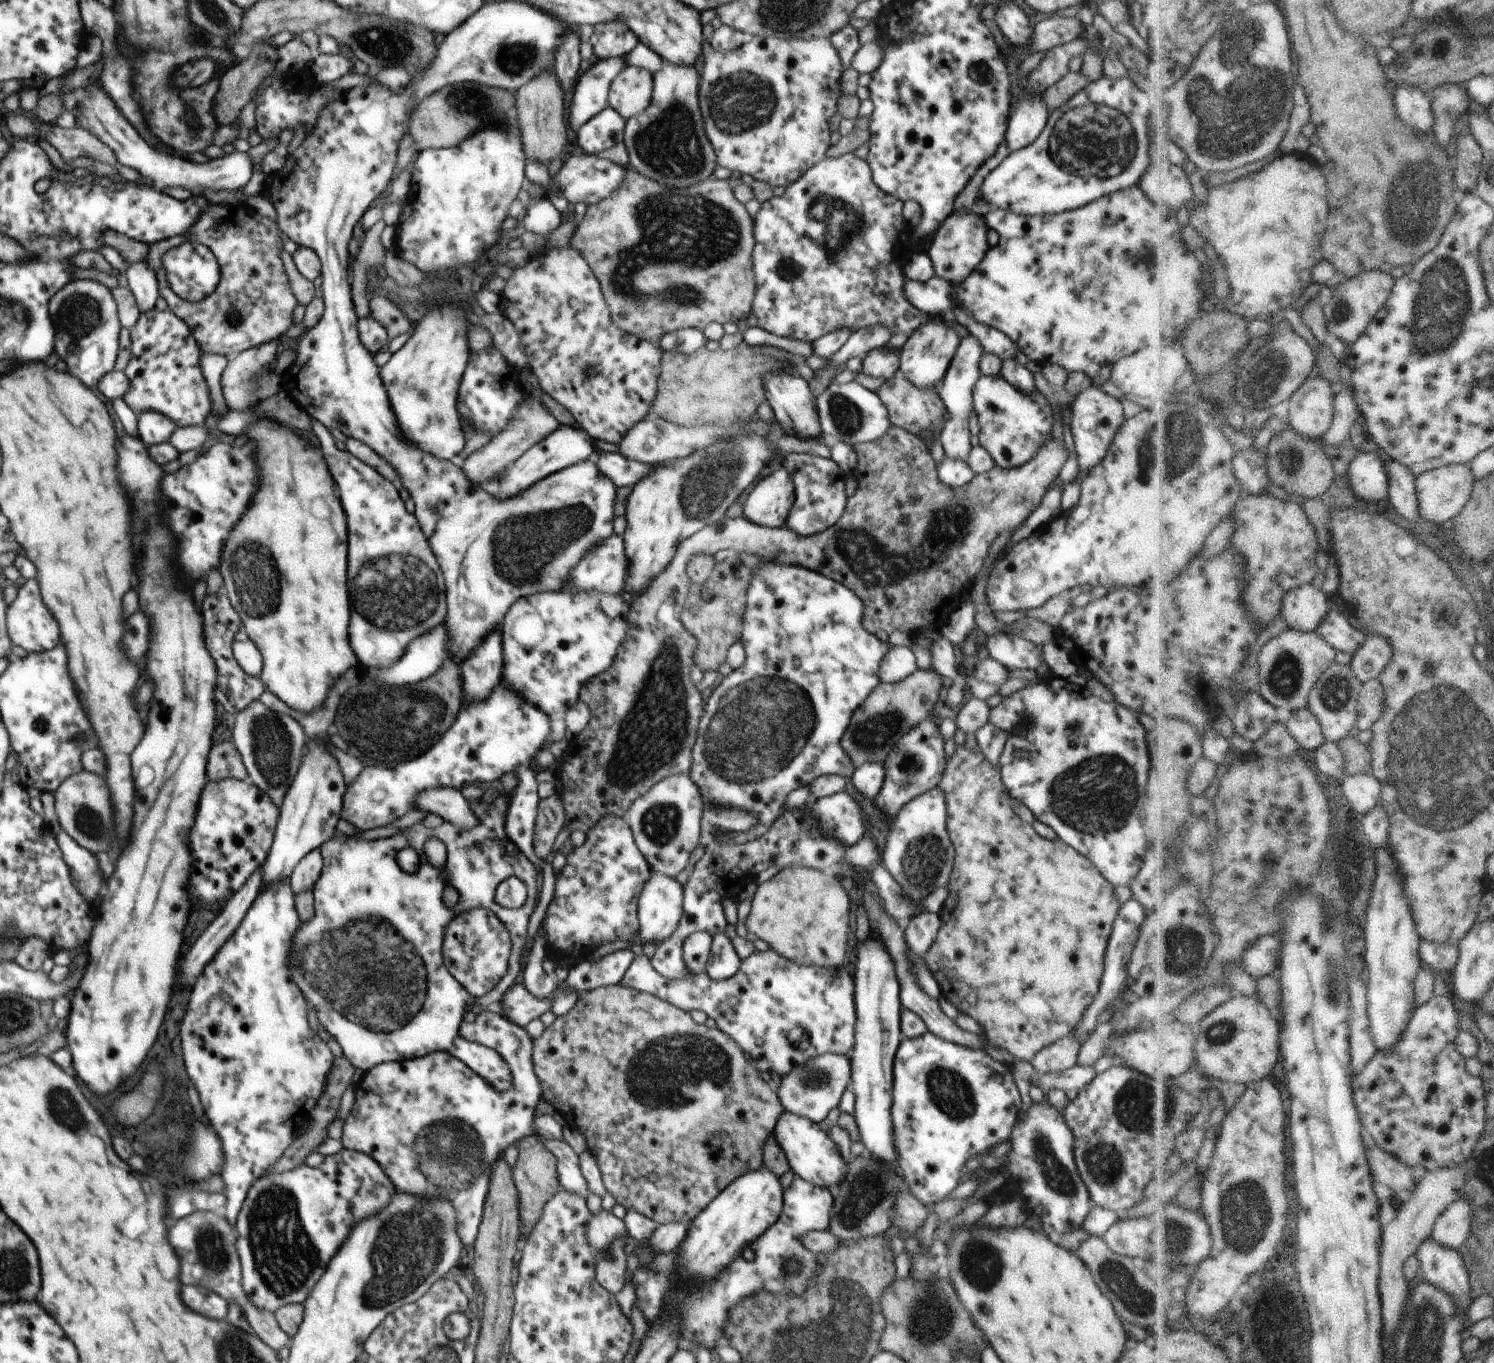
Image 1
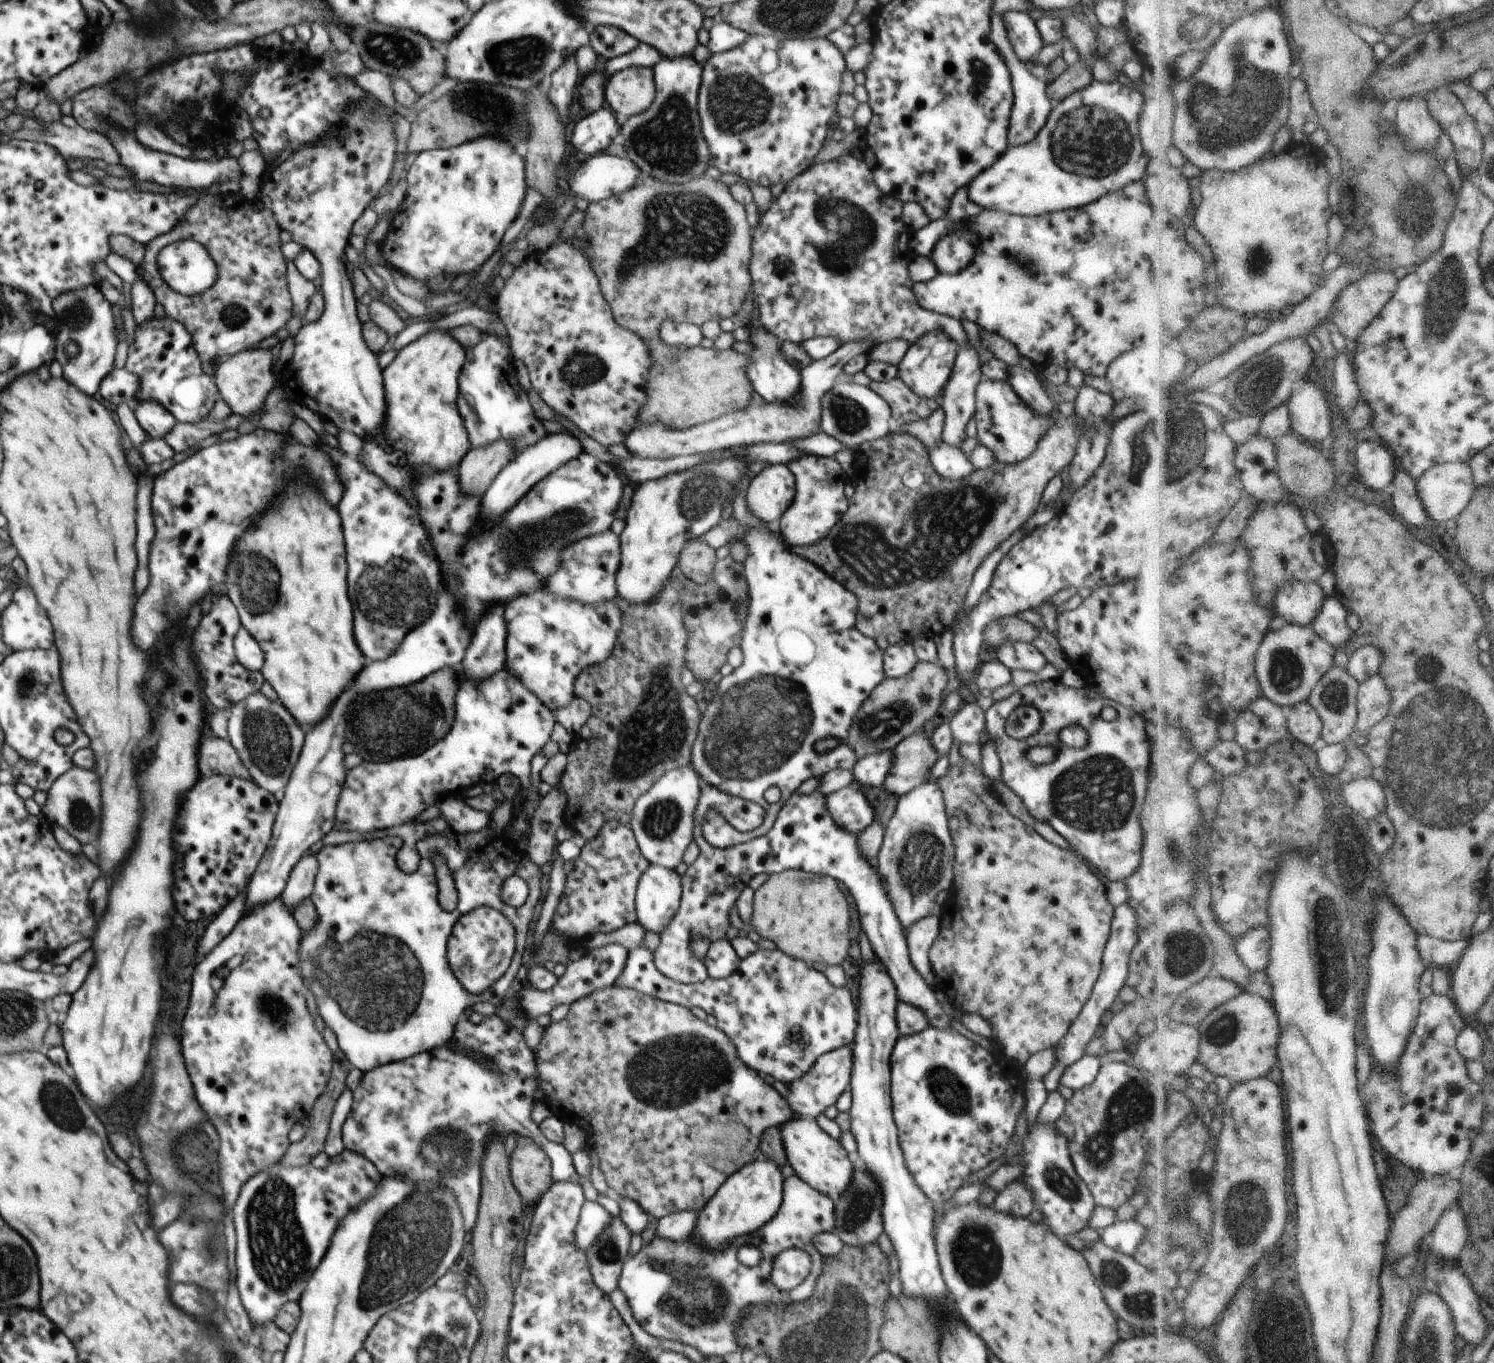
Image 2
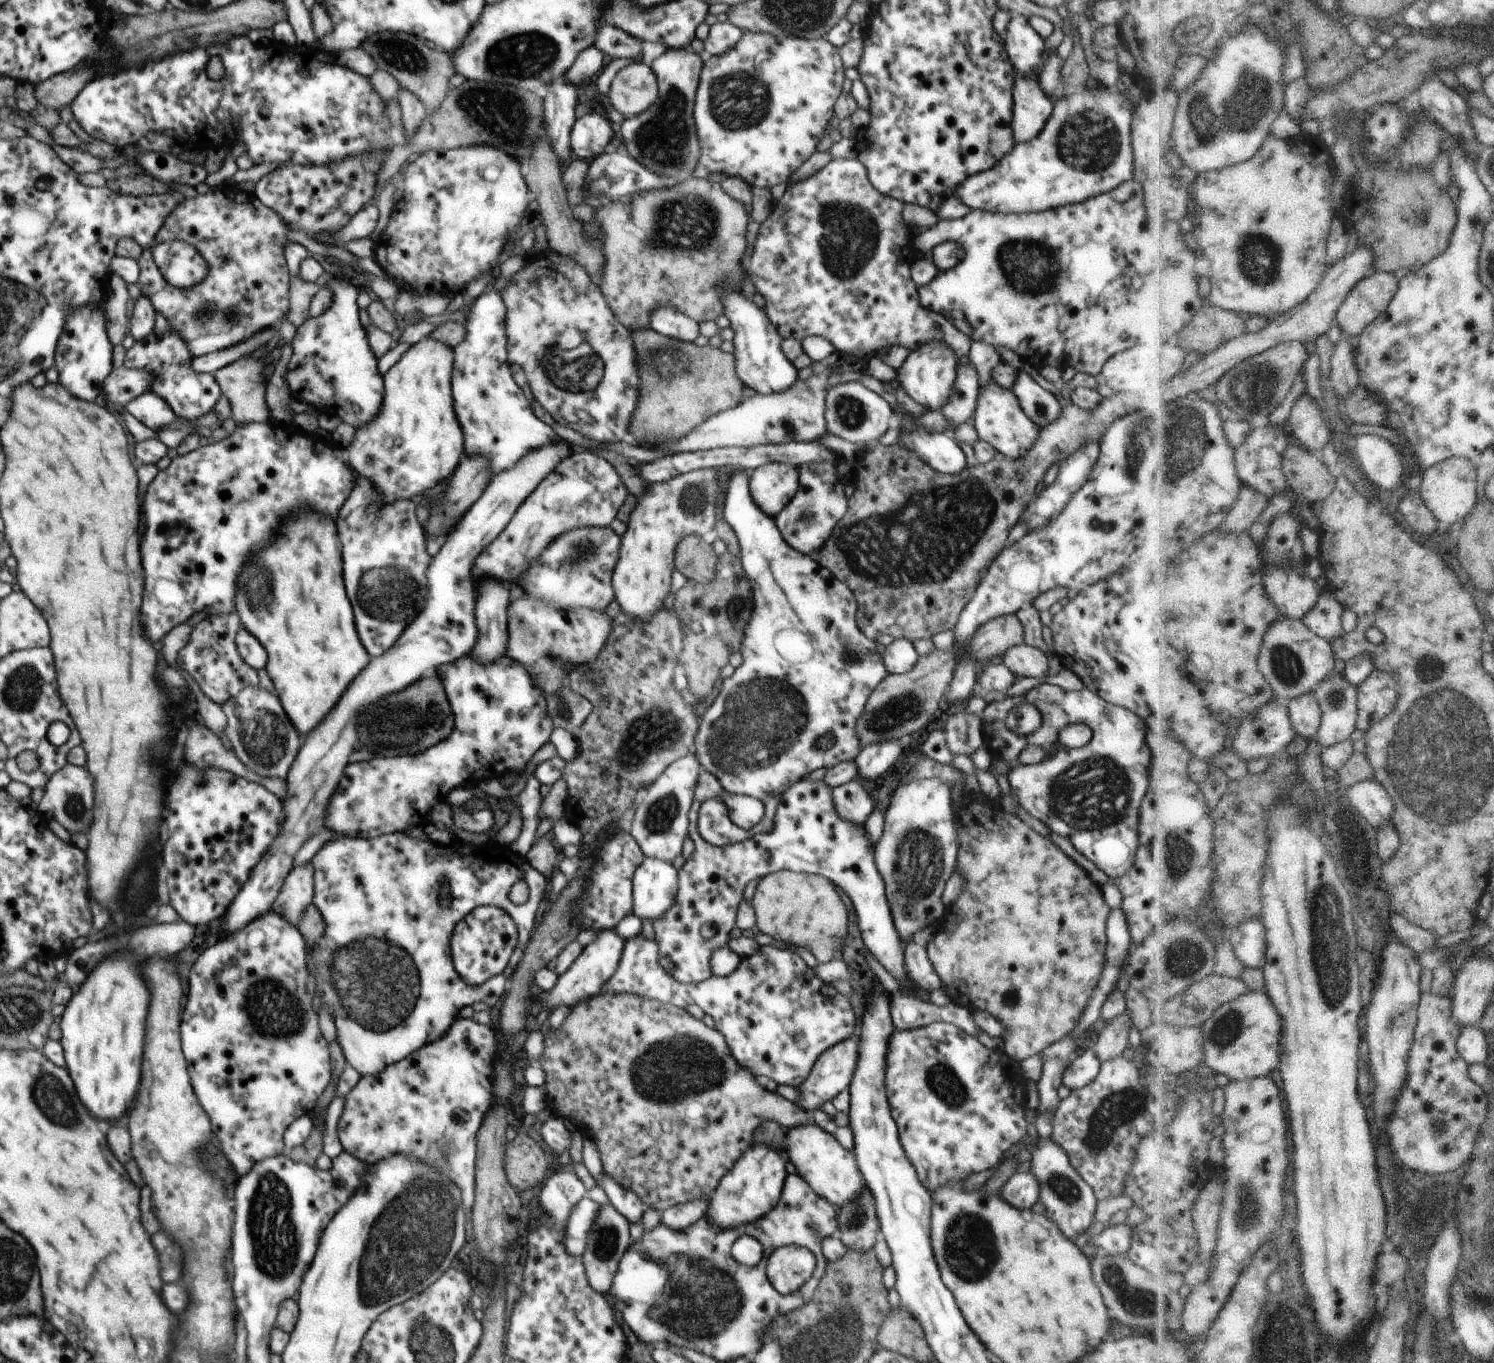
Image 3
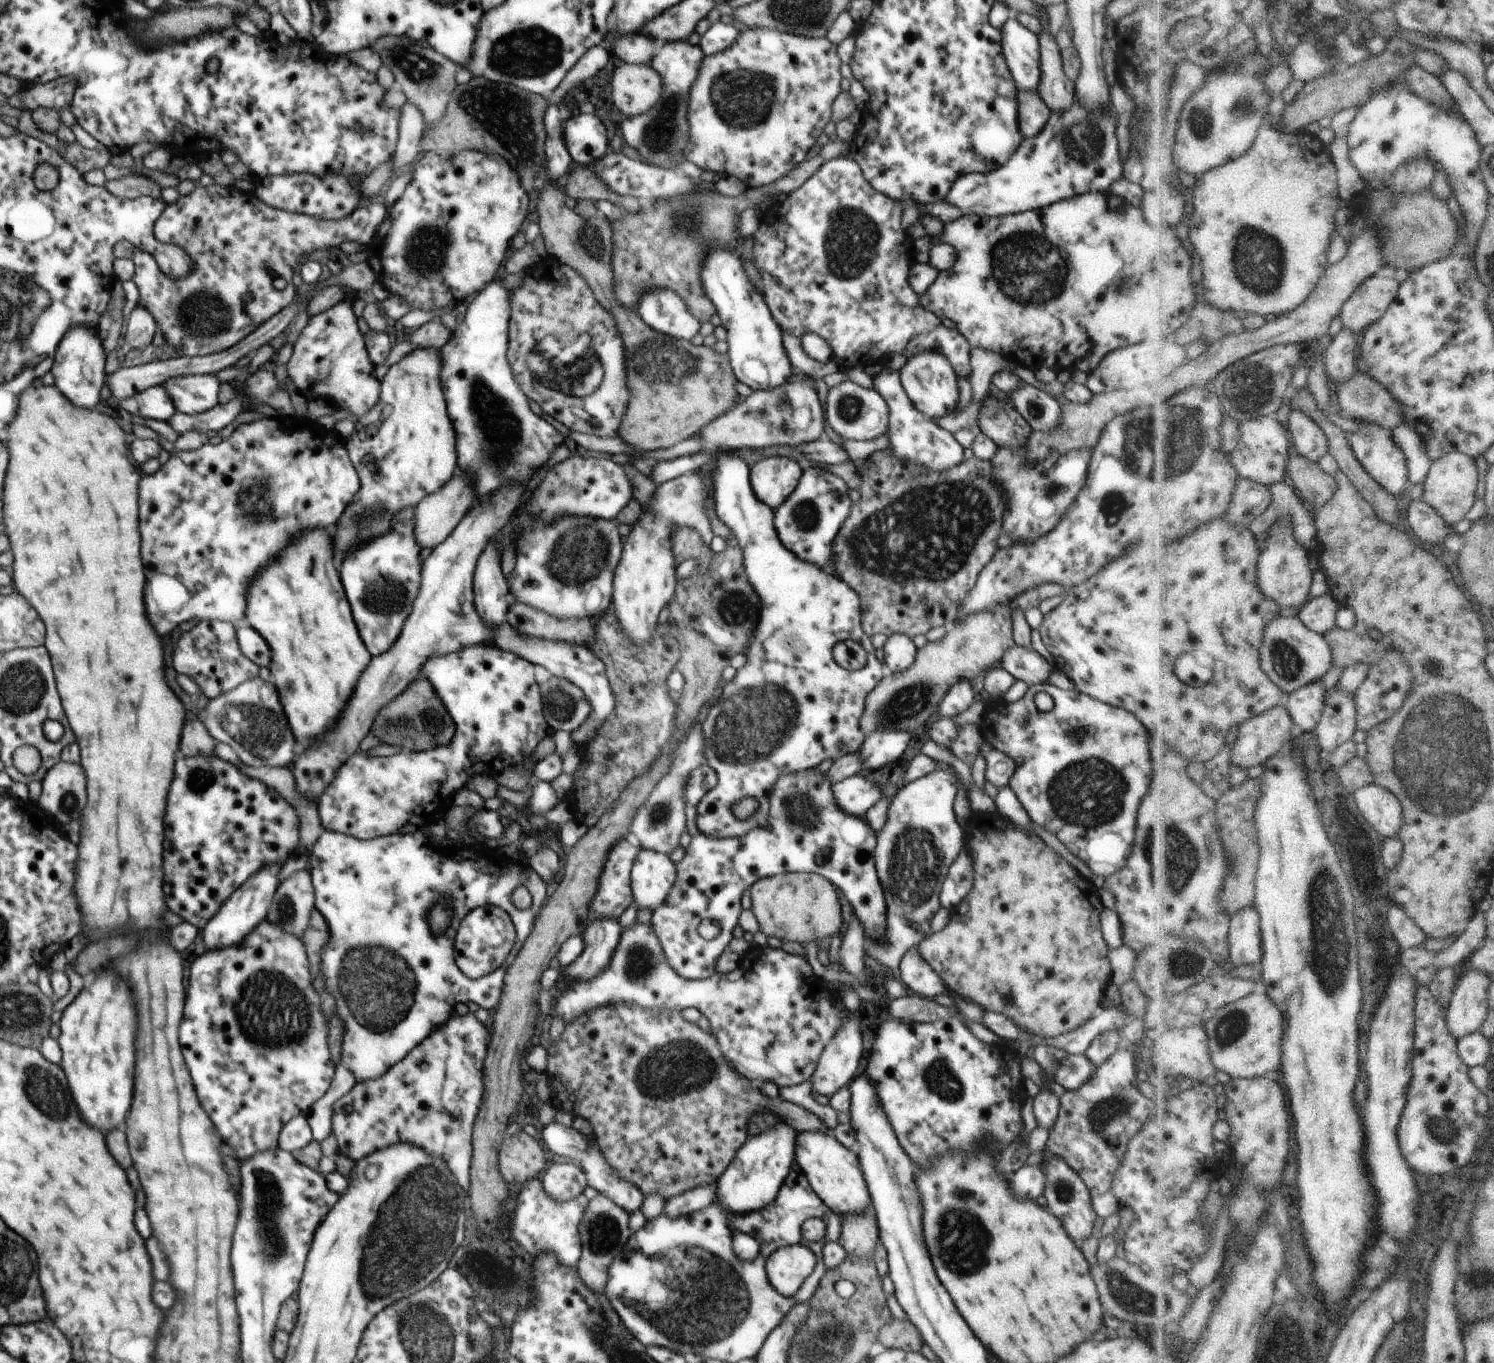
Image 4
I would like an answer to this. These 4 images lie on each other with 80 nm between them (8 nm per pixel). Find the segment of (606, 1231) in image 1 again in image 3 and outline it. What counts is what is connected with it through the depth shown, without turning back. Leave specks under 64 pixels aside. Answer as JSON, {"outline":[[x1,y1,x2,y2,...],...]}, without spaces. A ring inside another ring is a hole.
{"outline":[[588,1196,582,1197,582,1200,573,1208,563,1240,566,1250,572,1256,583,1256,590,1229,597,1219,598,1213,599,1204]]}

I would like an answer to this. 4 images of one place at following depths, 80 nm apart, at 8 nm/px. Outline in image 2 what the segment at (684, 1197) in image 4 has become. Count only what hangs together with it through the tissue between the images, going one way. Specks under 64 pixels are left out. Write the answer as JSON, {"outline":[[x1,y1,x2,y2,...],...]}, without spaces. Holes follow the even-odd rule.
{"outline":[[680,1211,656,1220,655,1236,675,1243,690,1240,698,1211]]}

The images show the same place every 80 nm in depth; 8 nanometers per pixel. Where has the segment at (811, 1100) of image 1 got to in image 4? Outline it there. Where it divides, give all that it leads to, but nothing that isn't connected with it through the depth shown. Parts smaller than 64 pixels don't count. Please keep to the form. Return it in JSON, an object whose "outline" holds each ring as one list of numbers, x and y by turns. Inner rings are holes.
{"outline":[[845,1013,849,1022,826,1045,811,1076,814,1094,830,1098,850,1084,858,1072,862,1056,867,1054,862,1045,862,1033,858,1027,860,1023,852,1013]]}

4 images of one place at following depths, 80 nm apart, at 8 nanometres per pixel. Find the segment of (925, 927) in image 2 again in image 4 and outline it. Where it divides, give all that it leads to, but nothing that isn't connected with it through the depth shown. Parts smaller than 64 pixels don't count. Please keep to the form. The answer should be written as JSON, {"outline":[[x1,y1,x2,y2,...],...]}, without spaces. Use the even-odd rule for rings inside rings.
{"outline":[[913,946,901,958,899,969,902,983,908,988,922,994,922,996,938,996,947,993,945,982,937,972,928,964,919,953,918,947]]}

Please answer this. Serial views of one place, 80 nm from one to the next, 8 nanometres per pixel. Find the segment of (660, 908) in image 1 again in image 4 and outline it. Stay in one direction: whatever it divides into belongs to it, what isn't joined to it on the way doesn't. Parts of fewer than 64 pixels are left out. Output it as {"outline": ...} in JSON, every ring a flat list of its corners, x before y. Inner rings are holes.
{"outline":[[640,848,631,870,633,902,639,909,656,910,670,894,676,867,668,855]]}

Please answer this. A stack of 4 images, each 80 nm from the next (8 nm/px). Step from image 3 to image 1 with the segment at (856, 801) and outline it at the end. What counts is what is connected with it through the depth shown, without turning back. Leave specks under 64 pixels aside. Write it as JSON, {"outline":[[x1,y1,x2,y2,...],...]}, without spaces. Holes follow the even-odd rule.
{"outline":[[845,791,824,797,819,800,811,799,802,808,810,810,812,816,816,817,820,824,817,828,825,833,827,837,831,834,838,841,841,841,844,847,848,848,855,845,866,833,864,828,864,818,862,818,863,810,860,805,854,801]]}

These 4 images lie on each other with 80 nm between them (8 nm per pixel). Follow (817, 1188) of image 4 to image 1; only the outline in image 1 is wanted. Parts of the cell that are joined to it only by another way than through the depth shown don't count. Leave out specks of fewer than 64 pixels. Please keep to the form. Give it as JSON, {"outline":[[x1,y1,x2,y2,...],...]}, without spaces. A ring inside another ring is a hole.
{"outline":[[784,1110,772,1134,779,1147,785,1152,789,1167,796,1177,829,1190,838,1188,836,1183,841,1183,847,1167,844,1166,839,1147,824,1132,822,1125,813,1123,809,1118]]}

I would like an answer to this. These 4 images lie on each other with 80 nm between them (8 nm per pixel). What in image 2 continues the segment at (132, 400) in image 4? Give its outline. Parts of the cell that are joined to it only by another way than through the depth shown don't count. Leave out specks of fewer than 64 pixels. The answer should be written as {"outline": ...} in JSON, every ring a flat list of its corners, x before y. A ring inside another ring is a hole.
{"outline":[[154,401,138,402,134,412,142,430,152,439,163,439,177,423,168,410]]}

